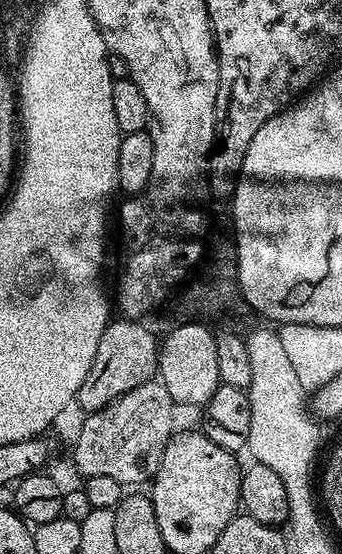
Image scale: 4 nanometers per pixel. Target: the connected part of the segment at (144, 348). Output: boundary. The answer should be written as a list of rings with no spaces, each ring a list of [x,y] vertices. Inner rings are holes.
[[[114,319],[107,325],[104,335],[100,335],[100,347],[96,347],[96,359],[92,359],[92,371],[88,371],[88,379],[80,383],[77,408],[95,413],[128,395],[128,391],[133,391],[135,387],[155,380],[160,341],[142,325],[145,324],[138,319]]]

